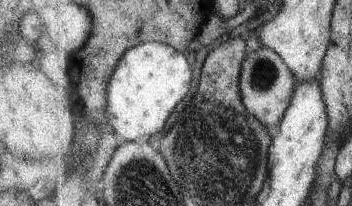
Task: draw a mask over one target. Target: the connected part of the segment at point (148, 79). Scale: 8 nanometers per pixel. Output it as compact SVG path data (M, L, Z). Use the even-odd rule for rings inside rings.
M147 41L123 55L108 87L109 129L127 141L144 140L163 130L175 106L191 92L193 68L183 51L159 41Z

